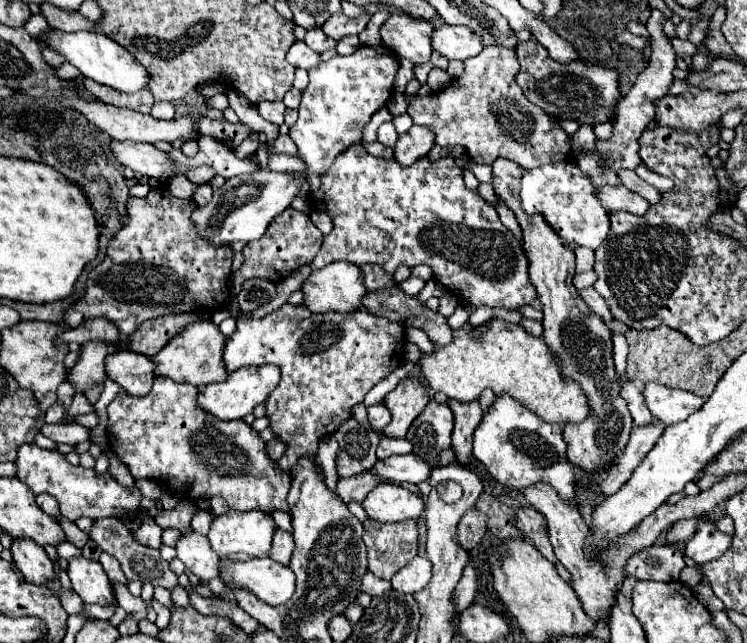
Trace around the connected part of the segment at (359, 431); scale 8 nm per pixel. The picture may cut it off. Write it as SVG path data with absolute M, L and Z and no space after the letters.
M349 418L339 426L339 430L335 430L335 438L339 442L339 452L335 458L339 478L361 474L375 464L375 450L381 438L373 428Z

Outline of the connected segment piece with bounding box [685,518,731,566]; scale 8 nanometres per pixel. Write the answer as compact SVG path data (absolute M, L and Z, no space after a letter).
M701 518L699 532L685 546L685 556L689 556L695 564L701 566L703 562L719 558L729 546L731 546L731 536L715 530L711 522L705 522Z

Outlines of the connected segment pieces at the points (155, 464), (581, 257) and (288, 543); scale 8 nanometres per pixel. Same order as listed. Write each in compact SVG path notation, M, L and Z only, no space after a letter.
M155 378L155 384L147 396L129 396L127 392L119 392L115 400L109 404L109 426L107 438L111 450L117 458L131 470L133 478L153 478L167 484L167 490L199 500L223 496L233 510L283 510L287 512L287 494L291 486L291 476L283 470L275 468L275 462L269 460L265 452L265 442L251 430L243 420L223 422L211 414L205 414L197 406L197 388L191 384L179 384L171 378Z
M575 248L575 272L587 272L593 268L593 250L587 250L587 248Z
M277 528L271 550L269 550L269 556L279 564L289 564L291 554L293 554L293 536L291 536L291 532L285 532L285 530Z

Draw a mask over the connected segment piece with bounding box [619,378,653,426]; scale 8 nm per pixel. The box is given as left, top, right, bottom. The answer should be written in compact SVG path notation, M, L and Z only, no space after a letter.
M621 380L621 396L627 400L627 408L631 412L631 418L633 418L633 426L645 426L645 424L651 424L653 418L643 402L643 394L641 390L633 384L633 382L625 382Z

